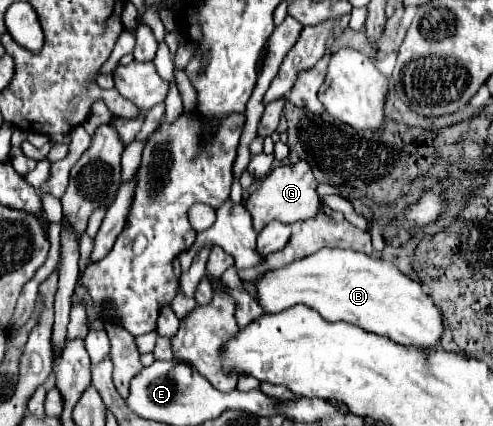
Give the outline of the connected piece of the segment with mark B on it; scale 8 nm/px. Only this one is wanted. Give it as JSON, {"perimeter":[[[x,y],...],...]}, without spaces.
{"perimeter":[[[321,249],[283,269],[267,271],[257,279],[257,293],[265,313],[307,305],[325,321],[353,323],[401,345],[431,347],[439,341],[443,331],[441,313],[421,283],[403,275],[393,263],[357,251]]]}

